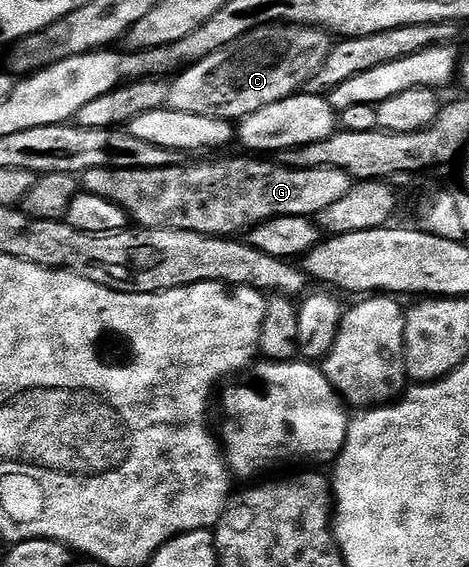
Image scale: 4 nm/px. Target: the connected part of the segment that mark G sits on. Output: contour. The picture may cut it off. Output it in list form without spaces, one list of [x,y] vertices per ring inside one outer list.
[[[260,157],[233,158],[230,162],[197,162],[167,168],[135,168],[116,170],[115,168],[91,168],[80,175],[79,186],[86,194],[103,196],[111,204],[119,204],[127,212],[130,223],[146,230],[182,230],[214,236],[241,236],[258,226],[279,216],[316,216],[330,207],[354,186],[354,179],[347,172],[335,168],[311,168],[296,170],[294,166],[282,166],[280,161],[260,162]]]

